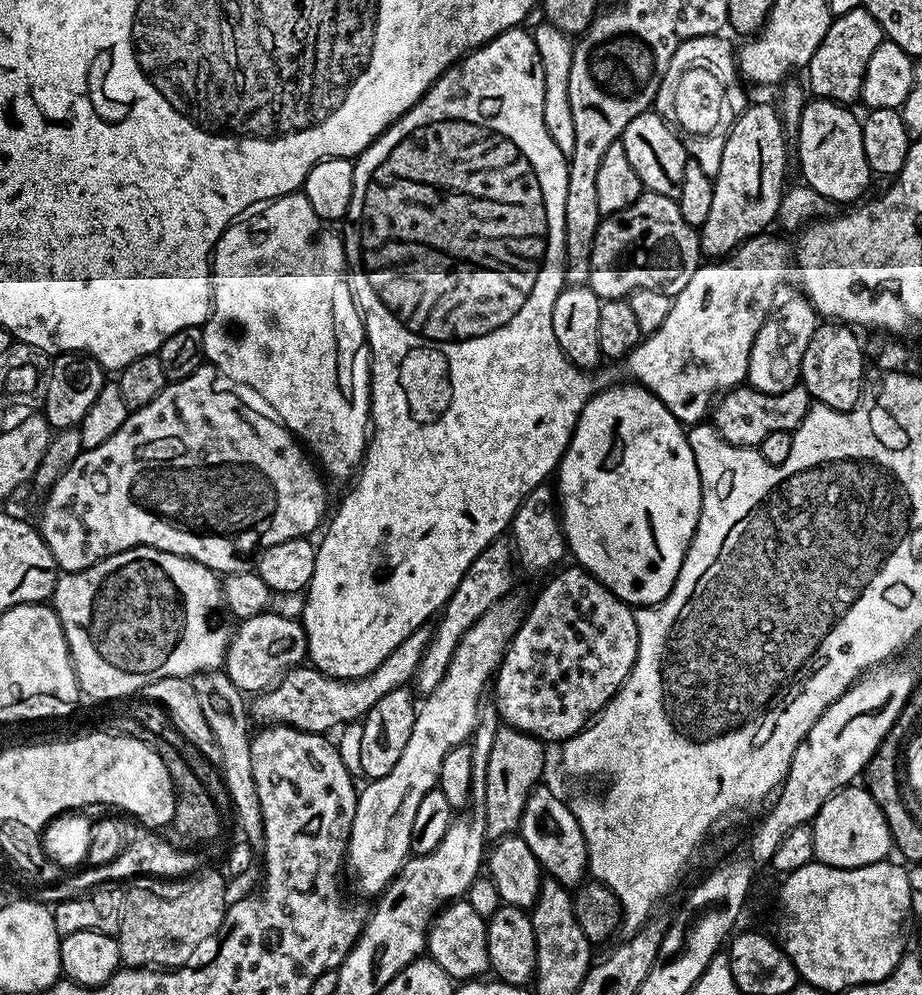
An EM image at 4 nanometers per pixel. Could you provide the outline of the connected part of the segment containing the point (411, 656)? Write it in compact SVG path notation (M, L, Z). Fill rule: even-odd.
M431 623L414 630L382 661L374 671L356 680L339 680L311 666L292 668L284 673L271 688L259 693L256 701L251 701L250 716L257 725L288 724L303 732L331 733L331 728L363 721L370 706L376 705L381 698L386 698L390 690L405 687L420 669L422 654L432 643L434 628ZM408 680L408 681L407 681Z

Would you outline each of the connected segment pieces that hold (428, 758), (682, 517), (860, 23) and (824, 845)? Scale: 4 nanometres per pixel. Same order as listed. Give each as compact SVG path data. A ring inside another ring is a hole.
M505 598L490 606L490 610L486 610L486 614L482 614L482 618L478 618L478 622L474 622L474 626L466 630L466 634L462 634L454 650L454 658L450 660L450 666L446 666L446 674L442 674L442 682L438 682L438 686L434 686L434 690L419 701L414 718L414 730L410 730L410 738L406 741L406 747L402 749L402 758L394 762L390 774L382 774L382 778L377 780L368 780L365 788L363 785L359 789L354 810L354 826L348 839L346 864L349 869L352 867L352 872L356 875L357 886L368 896L375 897L383 892L386 885L399 874L404 861L409 859L412 852L410 830L414 830L414 817L418 814L418 805L422 803L422 798L437 791L442 758L446 758L446 754L450 754L454 746L471 741L472 731L480 720L480 710L485 703L484 691L487 688L489 691L504 658L504 651L511 644L513 636L520 628L520 621L526 615L525 605L522 606L512 599Z
M635 382L620 384L617 388L608 388L597 391L596 395L588 401L578 418L576 428L572 431L572 437L568 443L568 449L560 459L560 466L554 473L554 491L558 497L558 508L562 513L564 525L564 539L567 551L573 556L575 563L584 571L602 582L611 590L619 600L623 600L629 606L647 606L662 602L674 586L678 578L678 570L682 570L682 562L686 550L692 541L692 535L696 533L700 507L702 506L702 490L700 489L700 475L698 466L694 462L694 450L688 441L685 425L666 410L666 406L652 392L648 392Z
M862 6L835 17L830 30L826 30L826 38L822 38L818 50L814 50L814 58L810 58L808 63L807 91L821 100L832 100L845 106L855 105L861 99L867 63L885 39L880 24Z
M847 786L833 793L812 820L815 859L835 868L857 868L885 859L893 847L882 810L863 786Z

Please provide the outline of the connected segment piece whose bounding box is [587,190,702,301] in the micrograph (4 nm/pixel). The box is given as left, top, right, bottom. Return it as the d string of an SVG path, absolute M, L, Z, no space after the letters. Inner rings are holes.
M641 191L630 207L605 215L598 226L594 250L590 254L587 287L592 288L601 301L625 299L624 272L620 272L616 264L620 264L620 252L624 252L624 248L632 248L632 244L644 244L644 280L652 276L648 268L660 268L656 284L668 284L668 280L676 280L676 272L680 272L680 291L686 282L690 282L690 278L694 278L694 270L698 270L702 263L700 233L688 225L686 218L682 218L682 210L678 210L675 199L666 194ZM644 228L648 228L648 232L680 232L680 244L668 244L668 240L656 240L656 244L648 244L648 240L640 240L640 236L644 236Z

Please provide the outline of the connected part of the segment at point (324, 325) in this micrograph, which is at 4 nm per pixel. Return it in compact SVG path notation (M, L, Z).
M299 191L291 192L289 196L279 196L256 211L248 214L253 216L245 215L233 222L220 236L216 250L212 253L212 311L202 325L204 359L221 377L229 376L234 383L245 384L250 391L257 392L269 404L267 407L274 413L275 419L315 457L319 467L329 477L332 475L336 480L347 481L357 475L360 463L364 460L364 451L368 448L370 388L364 385L364 356L356 356L356 348L360 348L360 320L356 320L356 312L352 312L352 300L348 300L348 288L344 288L344 276L340 276L340 257L344 255L343 239L337 233L335 236L328 229L331 227L318 214L314 214L314 206L310 206L310 202Z

